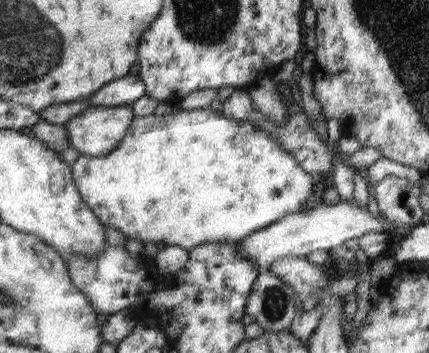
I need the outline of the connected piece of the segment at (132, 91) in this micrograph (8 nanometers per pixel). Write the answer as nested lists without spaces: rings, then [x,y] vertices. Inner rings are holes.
[[[130,74],[101,87],[87,100],[92,106],[128,106],[146,95],[146,86],[138,74]]]

